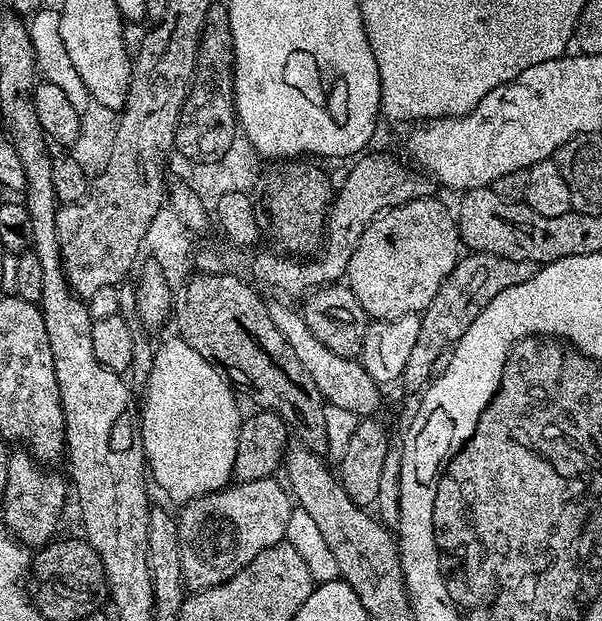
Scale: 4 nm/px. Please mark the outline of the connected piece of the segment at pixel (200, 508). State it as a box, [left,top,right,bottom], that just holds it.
[177,479,294,589]

